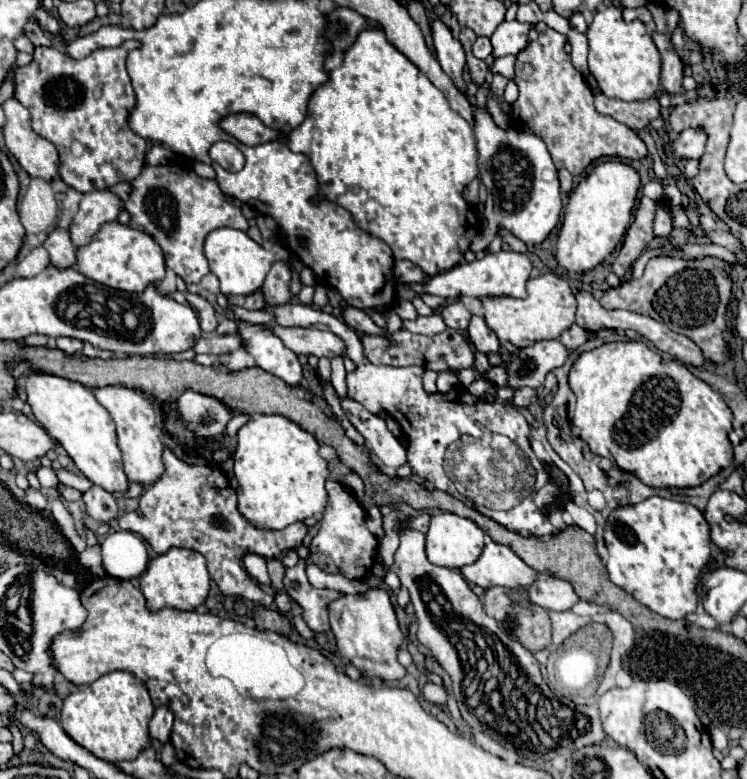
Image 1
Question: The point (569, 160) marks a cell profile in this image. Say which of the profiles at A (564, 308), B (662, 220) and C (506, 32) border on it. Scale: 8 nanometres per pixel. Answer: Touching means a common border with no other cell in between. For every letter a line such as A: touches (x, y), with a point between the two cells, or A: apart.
A: apart
B: apart
C: touches (522, 49)

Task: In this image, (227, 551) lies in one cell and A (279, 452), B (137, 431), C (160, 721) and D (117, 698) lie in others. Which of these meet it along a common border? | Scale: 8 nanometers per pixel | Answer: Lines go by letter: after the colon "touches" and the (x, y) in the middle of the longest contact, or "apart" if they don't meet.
A: touches (254, 524)
B: touches (164, 470)
C: apart
D: apart

